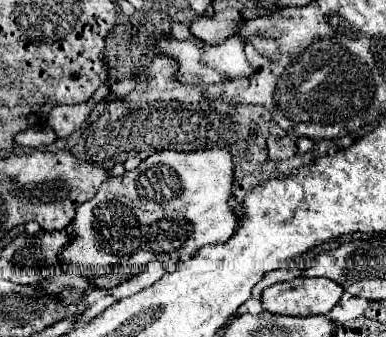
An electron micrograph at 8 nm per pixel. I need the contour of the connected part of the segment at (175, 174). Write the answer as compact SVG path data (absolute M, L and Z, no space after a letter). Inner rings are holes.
M207 148L207 150L199 150L199 152L161 150L161 152L155 152L153 156L149 156L147 160L143 160L135 170L127 172L123 178L113 178L113 176L111 176L111 180L107 180L107 182L99 188L99 192L95 194L93 200L89 200L89 202L81 204L81 208L77 208L77 216L75 216L75 220L73 220L73 226L75 226L73 240L71 240L73 244L67 244L67 250L63 250L63 252L59 254L59 258L61 258L63 264L65 264L65 266L63 266L65 278L47 278L47 280L43 280L39 286L43 286L49 294L59 294L59 298L61 298L65 304L77 304L77 302L79 302L79 296L81 296L87 288L93 288L93 286L87 284L87 276L105 274L105 272L109 272L111 268L115 268L115 266L119 266L119 264L121 264L127 272L143 272L143 268L147 266L147 262L159 260L159 262L163 262L163 264L175 264L175 262L179 262L183 256L193 256L199 248L203 248L203 246L207 246L207 244L223 244L223 242L227 242L227 240L235 234L235 228L237 228L237 224L239 224L237 214L235 214L235 212L231 210L231 206L229 206L229 200L231 200L231 196L233 196L233 178L235 178L233 154L231 154L231 150L227 150L227 148Z

